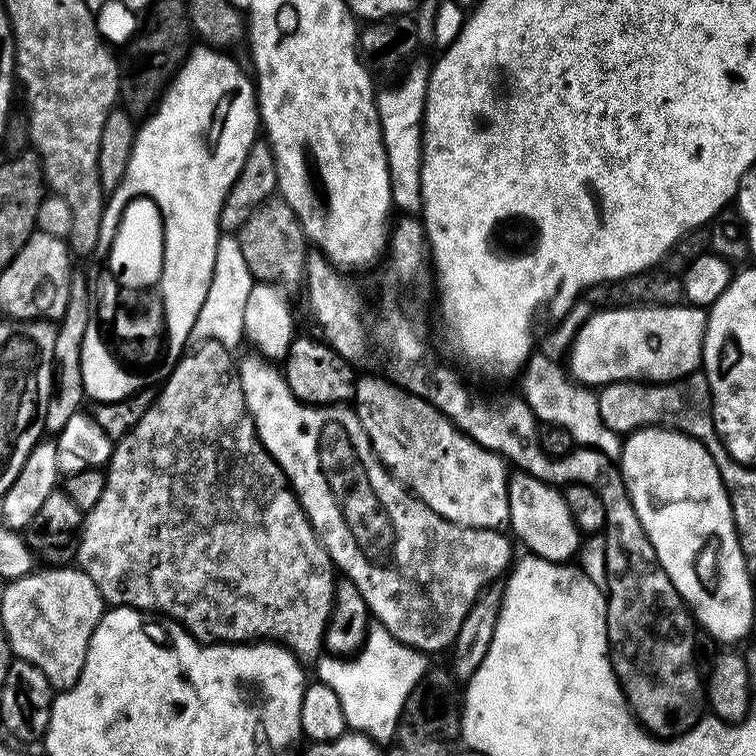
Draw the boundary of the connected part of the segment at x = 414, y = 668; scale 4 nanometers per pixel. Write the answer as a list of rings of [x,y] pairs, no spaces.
[[[375,622],[367,625],[365,642],[355,655],[347,658],[329,654],[322,656],[321,660],[316,664],[315,679],[328,686],[330,690],[334,690],[334,694],[338,696],[338,702],[341,703],[342,714],[347,727],[353,732],[362,732],[365,736],[370,736],[377,742],[391,741],[396,735],[396,727],[400,724],[400,715],[405,702],[408,701],[410,692],[407,687],[380,687],[383,684],[405,684],[405,686],[417,684],[430,667],[429,657],[423,652],[417,652],[416,649],[398,642],[398,638],[394,638],[394,634],[390,634],[390,630],[386,630],[386,626]]]

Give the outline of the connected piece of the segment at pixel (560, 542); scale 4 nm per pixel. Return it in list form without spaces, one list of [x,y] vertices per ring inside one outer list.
[[[519,470],[508,477],[508,524],[512,528],[511,535],[525,544],[527,551],[534,556],[547,560],[568,562],[580,548],[582,533],[570,518],[570,510],[566,510],[563,491],[559,487],[542,482],[530,474]]]

